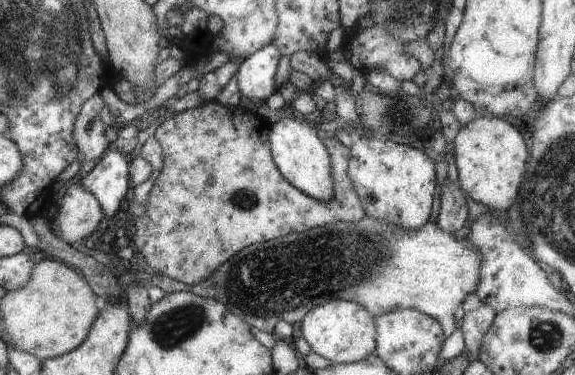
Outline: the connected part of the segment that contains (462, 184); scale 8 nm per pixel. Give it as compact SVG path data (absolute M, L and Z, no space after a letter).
M492 116L477 117L460 126L452 141L452 170L456 184L463 191L467 198L471 198L483 206L488 206L489 210L507 211L511 204L517 202L517 191L521 177L525 172L527 156L527 146L519 130L501 118Z

